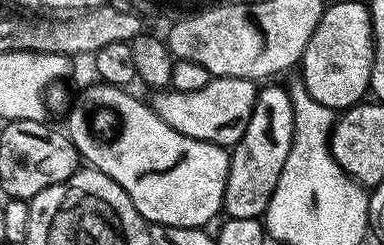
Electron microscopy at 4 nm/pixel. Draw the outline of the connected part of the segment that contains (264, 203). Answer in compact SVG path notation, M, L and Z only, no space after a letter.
M268 86L256 95L254 112L246 132L230 150L228 179L224 189L223 213L230 218L260 218L268 206L270 196L282 176L286 158L294 140L294 108L287 89Z

